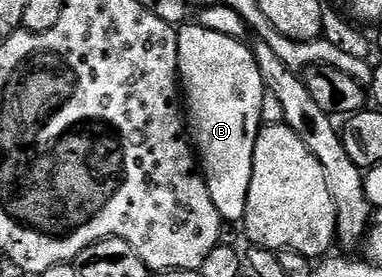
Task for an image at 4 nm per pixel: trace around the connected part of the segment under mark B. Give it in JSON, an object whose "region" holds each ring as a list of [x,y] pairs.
{"region":[[[185,24],[177,30],[177,43],[177,72],[183,91],[183,106],[187,111],[187,133],[195,147],[199,169],[211,192],[211,204],[219,208],[219,216],[226,223],[240,223],[247,212],[247,192],[251,188],[255,144],[263,129],[261,109],[266,92],[265,78],[259,72],[252,49],[245,42],[231,40],[231,36],[219,36],[219,32],[211,32],[202,26]]]}

